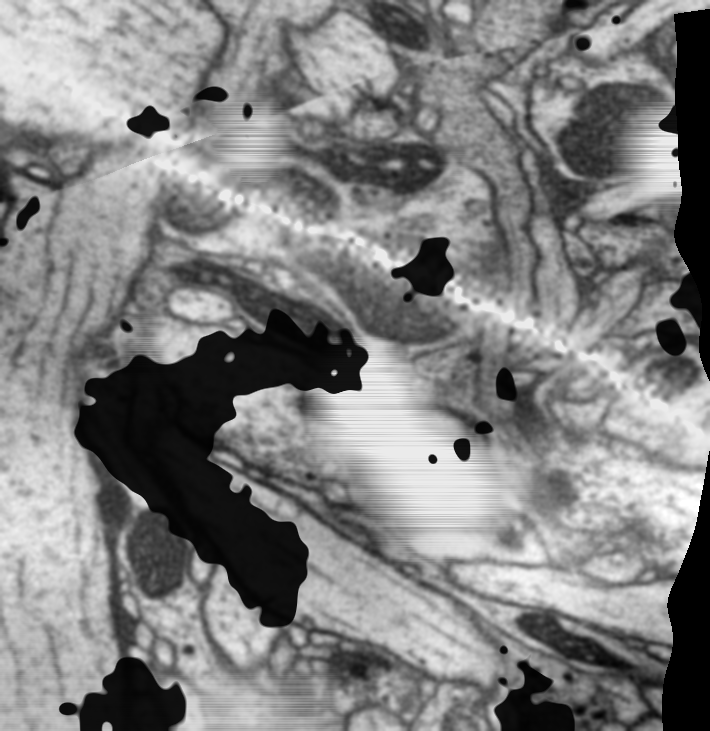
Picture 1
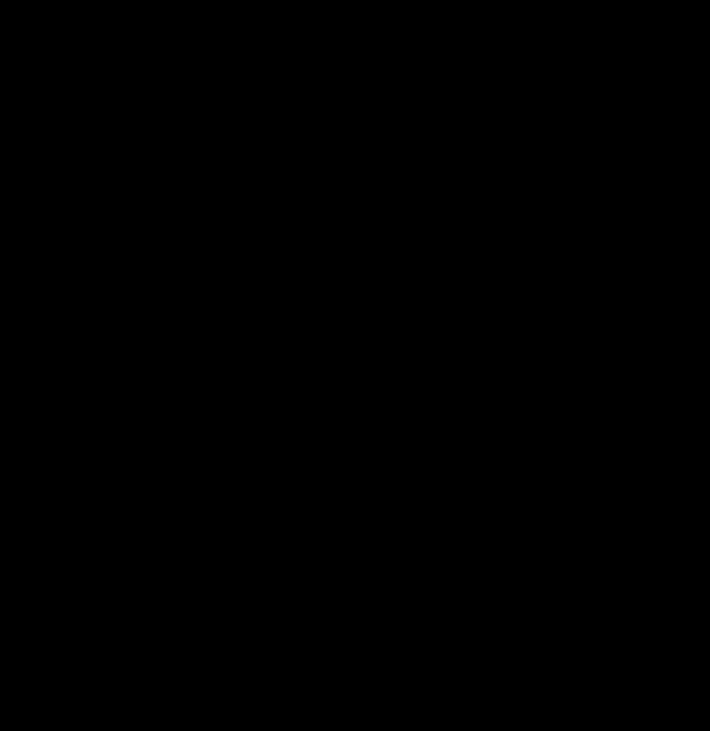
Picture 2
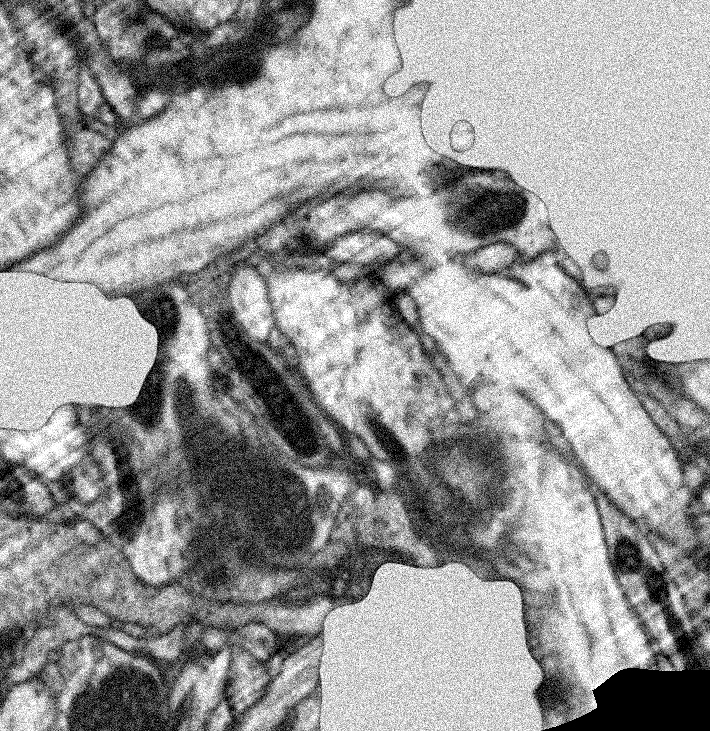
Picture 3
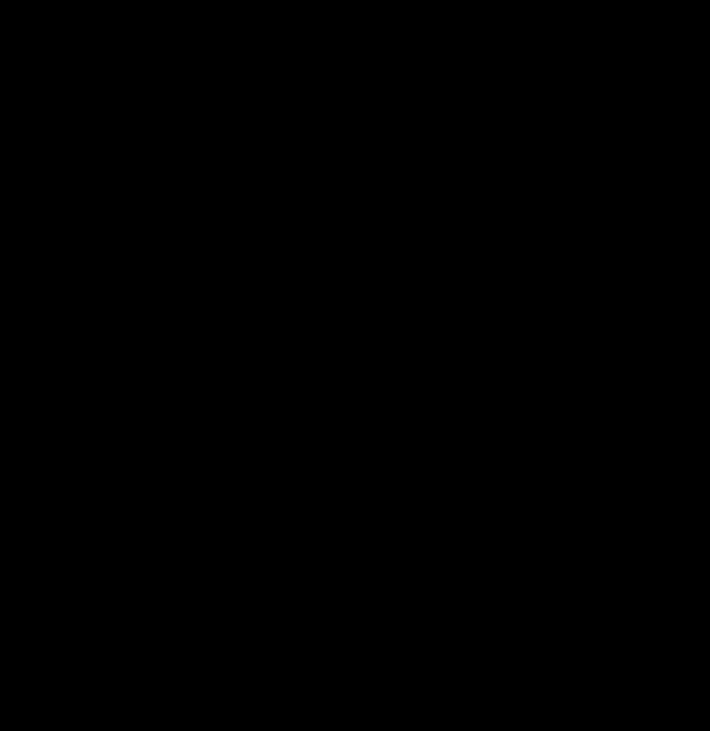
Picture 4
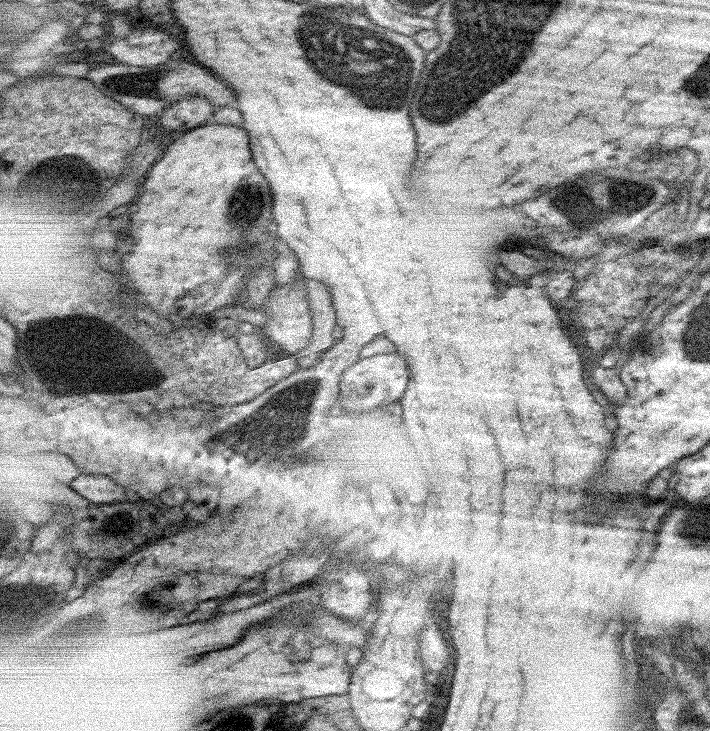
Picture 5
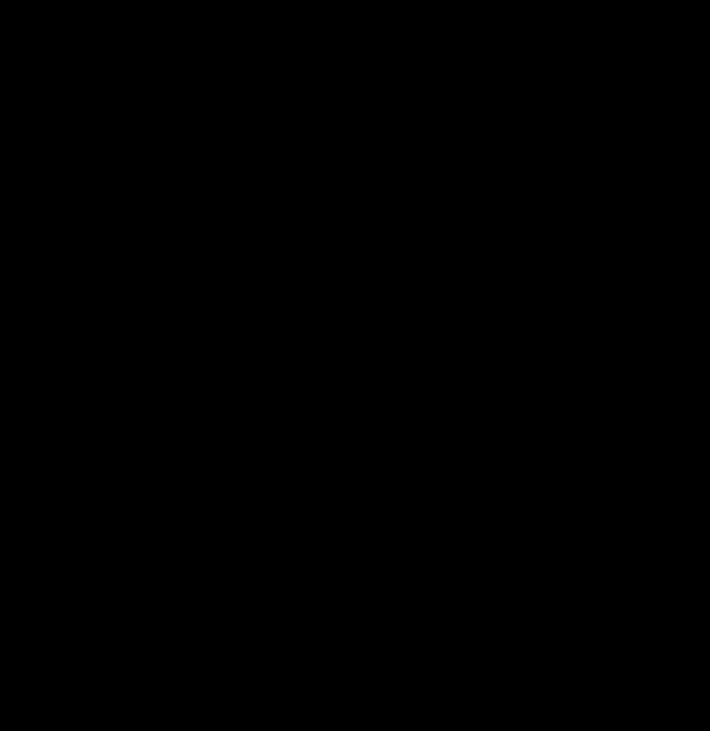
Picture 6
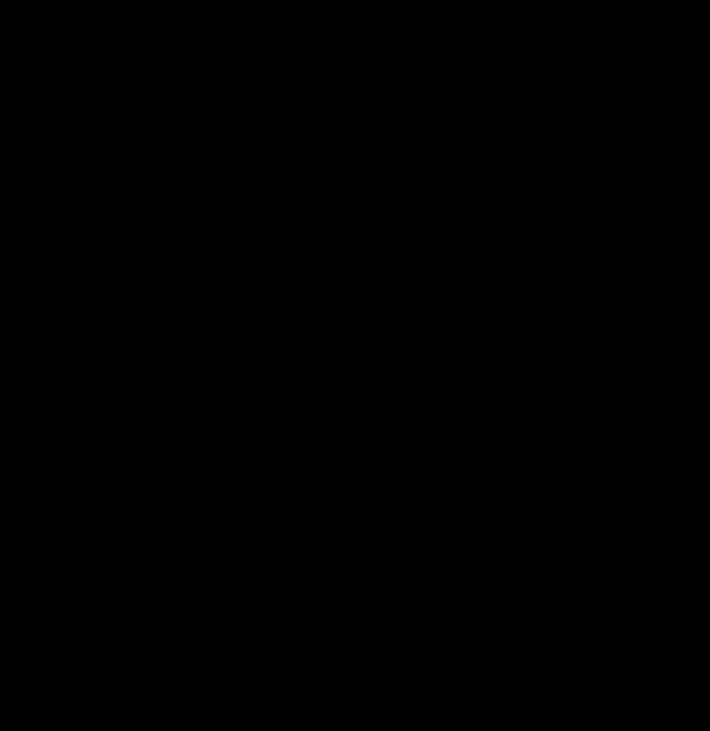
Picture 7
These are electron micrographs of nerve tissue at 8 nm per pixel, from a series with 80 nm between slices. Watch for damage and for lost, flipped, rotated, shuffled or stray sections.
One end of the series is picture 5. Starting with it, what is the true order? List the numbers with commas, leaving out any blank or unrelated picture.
5, 3, 1

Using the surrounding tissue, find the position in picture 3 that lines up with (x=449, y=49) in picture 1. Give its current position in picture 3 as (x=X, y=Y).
(x=20, y=515)

